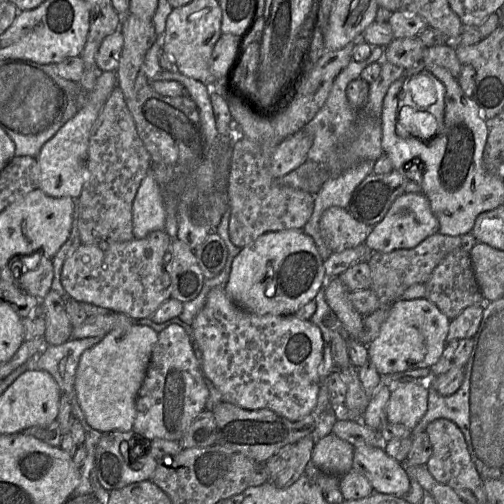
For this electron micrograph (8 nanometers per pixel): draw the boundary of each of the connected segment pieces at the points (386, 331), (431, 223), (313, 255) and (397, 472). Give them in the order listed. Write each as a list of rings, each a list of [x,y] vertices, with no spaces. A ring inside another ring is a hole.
[[[426,298],[397,299],[381,326],[379,336],[368,347],[368,358],[380,375],[430,368],[440,359],[446,346],[450,320]]]
[[[422,192],[405,193],[393,202],[385,217],[373,227],[365,244],[373,252],[412,249],[438,231],[439,221],[432,212],[427,197]]]
[[[288,229],[267,232],[244,247],[234,259],[225,291],[237,306],[253,314],[294,315],[315,299],[327,279],[314,239],[303,229]]]
[[[382,444],[355,447],[352,469],[363,474],[375,492],[402,497],[410,489],[407,469],[391,458]]]

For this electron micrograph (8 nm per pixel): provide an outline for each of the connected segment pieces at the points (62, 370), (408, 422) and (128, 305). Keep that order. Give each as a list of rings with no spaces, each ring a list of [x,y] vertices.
[[[104,336],[70,339],[57,346],[47,345],[28,365],[28,369],[45,370],[53,376],[59,386],[61,396],[64,395],[70,399],[73,415],[80,421],[83,428],[82,421],[85,415],[79,405],[74,387],[76,371],[83,352],[98,344]]]
[[[410,381],[393,386],[386,409],[386,419],[412,430],[428,408],[426,381]]]
[[[153,231],[141,239],[134,238],[127,242],[109,244],[110,246],[106,249],[98,245],[81,244],[63,264],[62,286],[68,296],[80,303],[91,303],[116,313],[125,314],[135,320],[151,319],[155,311],[171,298],[170,286],[163,285],[163,275],[167,274],[164,267],[164,255],[169,251],[172,240],[166,231]]]

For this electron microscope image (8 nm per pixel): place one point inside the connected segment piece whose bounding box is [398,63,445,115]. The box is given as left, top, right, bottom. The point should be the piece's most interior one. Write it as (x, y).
(419, 92)

